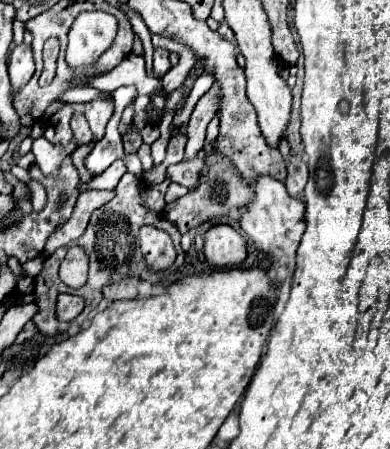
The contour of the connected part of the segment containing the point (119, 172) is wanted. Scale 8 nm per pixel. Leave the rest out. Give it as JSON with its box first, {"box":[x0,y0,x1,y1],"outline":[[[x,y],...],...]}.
{"box":[78,161,126,193],"outline":[[[114,161],[114,165],[110,165],[100,177],[92,177],[92,179],[80,183],[78,191],[84,193],[88,189],[114,189],[118,185],[118,181],[122,179],[124,173],[126,173],[124,161]]]}

